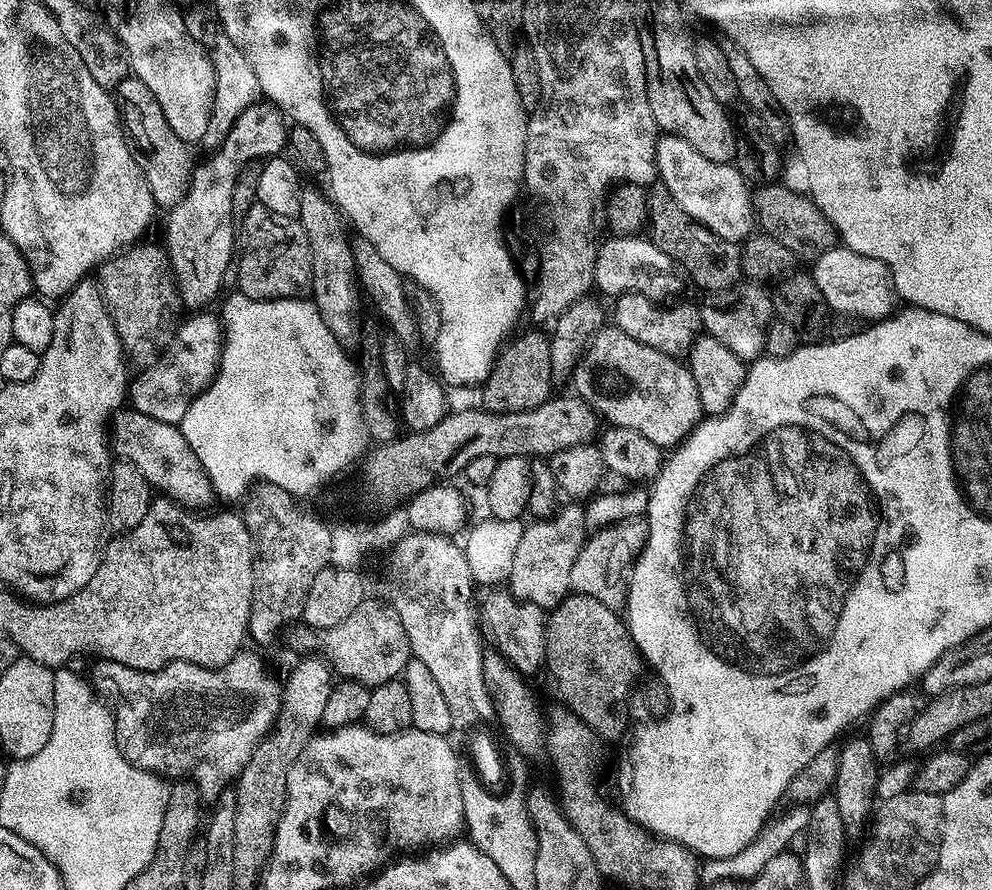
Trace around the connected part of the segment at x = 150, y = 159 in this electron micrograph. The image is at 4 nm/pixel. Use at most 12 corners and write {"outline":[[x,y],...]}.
{"outline":[[136,76],[114,89],[157,209],[188,193],[193,149]]}

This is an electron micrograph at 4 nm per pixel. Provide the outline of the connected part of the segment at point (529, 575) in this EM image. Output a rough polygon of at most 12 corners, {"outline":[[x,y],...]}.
{"outline":[[566,504],[529,523],[506,584],[551,610],[570,592],[570,570],[590,530]]}

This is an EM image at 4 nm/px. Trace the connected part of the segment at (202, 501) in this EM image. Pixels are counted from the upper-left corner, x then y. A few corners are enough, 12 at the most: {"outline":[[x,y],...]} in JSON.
{"outline":[[131,406],[110,444],[157,493],[208,510],[210,478],[175,424]]}

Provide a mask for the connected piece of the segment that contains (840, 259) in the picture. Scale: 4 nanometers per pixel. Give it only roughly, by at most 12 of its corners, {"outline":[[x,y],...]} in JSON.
{"outline":[[819,253],[813,280],[833,313],[879,322],[896,286],[880,259]]}

